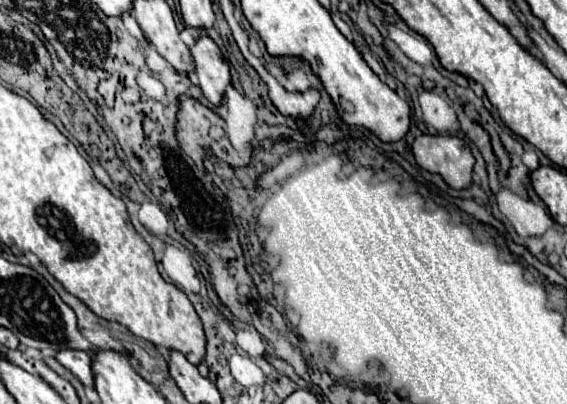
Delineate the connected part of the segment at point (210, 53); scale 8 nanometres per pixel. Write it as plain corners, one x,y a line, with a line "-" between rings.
201,36
197,44
191,48
193,60
195,60
195,74
199,78
199,86
205,94
205,98
221,106
227,86
231,84
231,72
227,60
221,56
221,50
209,36

